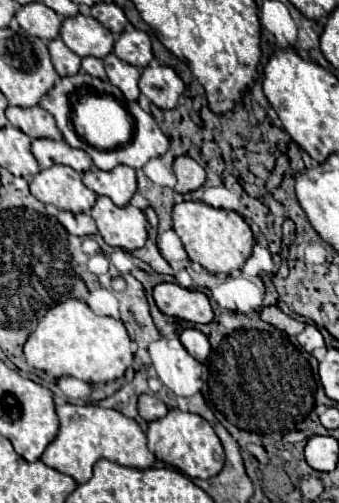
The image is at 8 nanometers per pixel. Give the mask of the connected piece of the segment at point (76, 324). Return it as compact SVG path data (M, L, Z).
M73 298L73 300L65 300L57 306L53 306L39 320L35 332L25 342L25 358L27 358L29 366L47 372L51 378L73 376L73 378L85 380L89 384L103 384L109 380L123 378L125 370L133 364L133 342L131 342L121 320L115 320L109 316L97 316L83 300Z

